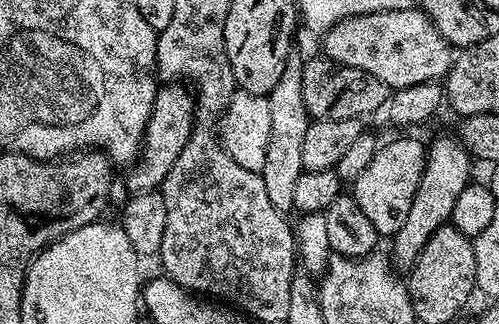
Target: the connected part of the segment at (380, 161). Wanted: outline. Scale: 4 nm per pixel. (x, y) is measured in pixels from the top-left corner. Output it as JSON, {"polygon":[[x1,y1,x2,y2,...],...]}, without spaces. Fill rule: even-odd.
{"polygon":[[392,140,389,144,381,143,377,147,374,159,370,161,370,166,366,166,366,170,362,170,362,174,358,174,358,178,351,185,350,194,358,202,358,206,362,206,362,214,370,218,377,237,391,238,398,230,402,230,402,222,406,222,406,214,410,214,410,202,418,190,418,182,424,173,425,155,425,141]]}

